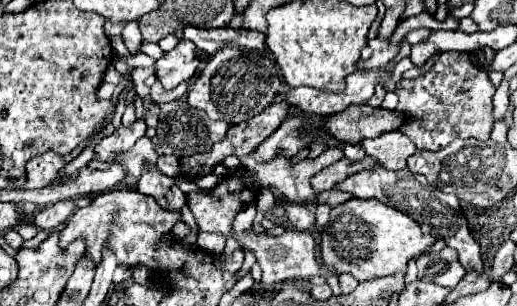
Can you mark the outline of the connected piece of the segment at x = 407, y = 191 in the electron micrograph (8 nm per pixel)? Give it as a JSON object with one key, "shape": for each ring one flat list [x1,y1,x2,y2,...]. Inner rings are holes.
{"shape":[[380,166,376,170,360,170,360,172,348,176,344,182,340,182,336,188,346,190,358,198,378,198,386,206,394,206,396,210,400,210,400,212,408,214,410,218,414,218,416,222,420,222,420,226,426,234,436,234,436,238,442,238,450,248,458,250,460,262,464,264,466,270,484,270,484,264,480,258,480,246,468,230,466,218,460,212,458,198,436,190,434,186,430,186,426,182,424,176,412,174,406,168,392,172,392,170,386,170]]}

